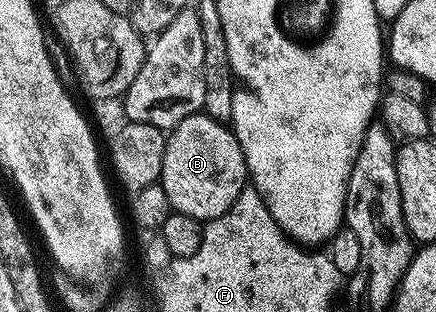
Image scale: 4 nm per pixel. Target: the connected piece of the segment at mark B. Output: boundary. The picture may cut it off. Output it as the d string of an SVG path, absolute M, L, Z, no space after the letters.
M205 112L193 113L191 117L175 125L169 130L164 151L164 163L160 176L160 184L169 208L175 213L183 213L195 217L203 223L213 221L215 217L224 215L232 207L232 203L248 185L246 160L242 154L240 143L234 138L233 132L223 122L213 121Z

